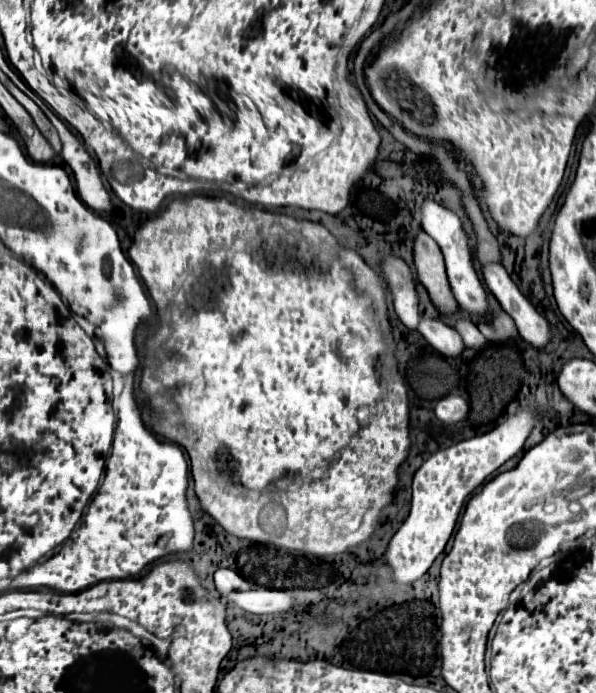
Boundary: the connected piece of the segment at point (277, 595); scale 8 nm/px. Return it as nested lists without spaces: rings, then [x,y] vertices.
[[[248,590],[232,592],[226,596],[228,602],[252,614],[272,614],[284,612],[292,606],[292,596],[284,590]]]

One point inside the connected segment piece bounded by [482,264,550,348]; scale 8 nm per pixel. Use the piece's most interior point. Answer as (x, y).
(533, 328)

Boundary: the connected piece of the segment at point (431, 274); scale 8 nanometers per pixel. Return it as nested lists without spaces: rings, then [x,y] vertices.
[[[418,232],[414,238],[414,266],[420,284],[428,290],[432,302],[440,312],[456,312],[458,304],[450,292],[444,260],[438,244],[426,236],[426,232]]]

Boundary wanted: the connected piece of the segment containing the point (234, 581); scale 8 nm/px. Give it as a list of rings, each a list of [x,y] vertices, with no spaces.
[[[220,568],[214,574],[214,582],[216,582],[216,590],[220,594],[228,594],[232,590],[248,590],[248,582],[244,578],[240,578],[234,570],[228,568]]]

